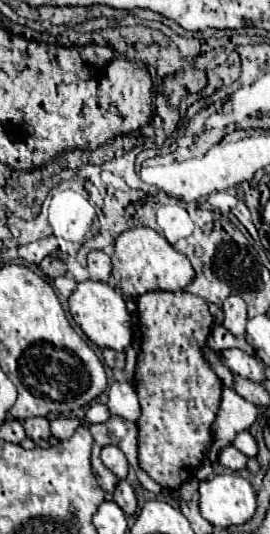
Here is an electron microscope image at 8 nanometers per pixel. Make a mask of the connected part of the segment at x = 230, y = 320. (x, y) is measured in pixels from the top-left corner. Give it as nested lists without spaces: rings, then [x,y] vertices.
[[[228,296],[224,300],[222,310],[224,310],[224,328],[230,330],[234,336],[244,336],[246,322],[248,322],[246,302],[238,296]]]

